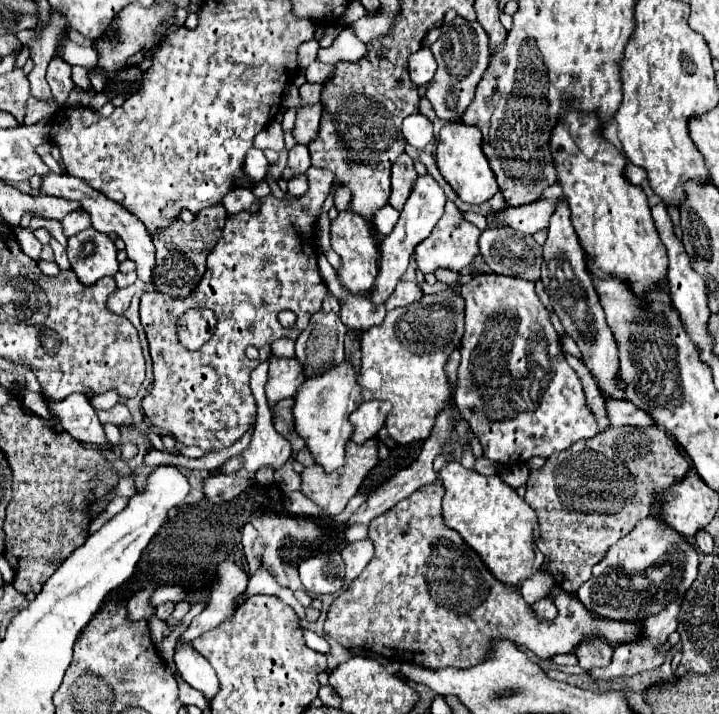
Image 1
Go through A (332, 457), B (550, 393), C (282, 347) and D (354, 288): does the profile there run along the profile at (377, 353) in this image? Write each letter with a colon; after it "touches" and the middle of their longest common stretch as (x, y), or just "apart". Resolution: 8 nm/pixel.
A: touches (360, 386)
B: touches (464, 317)
C: apart
D: apart

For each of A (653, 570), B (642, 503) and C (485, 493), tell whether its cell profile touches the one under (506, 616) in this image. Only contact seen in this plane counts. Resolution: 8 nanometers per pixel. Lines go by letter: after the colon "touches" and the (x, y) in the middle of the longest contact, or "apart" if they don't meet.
A: touches (623, 619)
B: touches (569, 593)
C: touches (467, 544)

